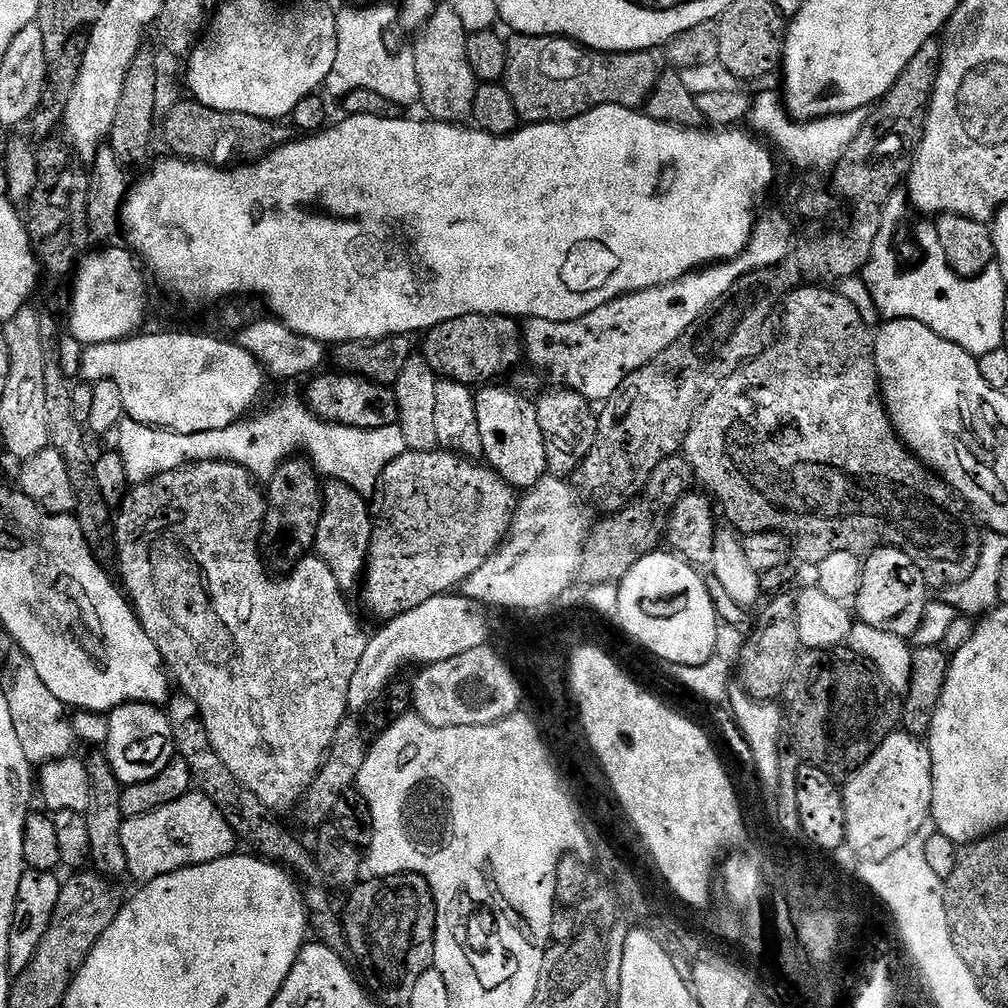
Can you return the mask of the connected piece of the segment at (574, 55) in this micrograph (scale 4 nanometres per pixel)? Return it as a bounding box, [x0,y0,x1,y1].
[502,34,662,124]

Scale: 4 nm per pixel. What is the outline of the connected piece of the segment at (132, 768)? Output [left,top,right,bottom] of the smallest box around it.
[106,703,177,785]

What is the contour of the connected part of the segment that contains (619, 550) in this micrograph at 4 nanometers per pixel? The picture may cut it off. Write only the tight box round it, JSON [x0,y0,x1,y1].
[577,454,695,587]

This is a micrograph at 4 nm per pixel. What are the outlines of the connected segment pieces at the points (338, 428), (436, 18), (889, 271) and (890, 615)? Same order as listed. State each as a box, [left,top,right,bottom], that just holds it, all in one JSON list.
[[182,400,409,498],[414,6,478,125],[862,190,1006,358],[854,548,930,638]]

